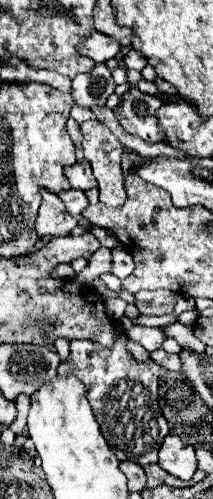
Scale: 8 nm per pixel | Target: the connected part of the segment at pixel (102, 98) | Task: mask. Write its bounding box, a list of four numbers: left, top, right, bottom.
[71,64,115,108]

